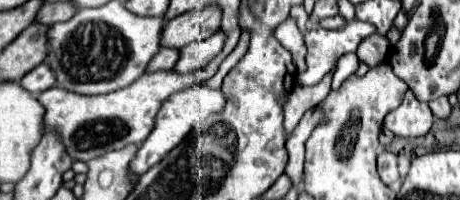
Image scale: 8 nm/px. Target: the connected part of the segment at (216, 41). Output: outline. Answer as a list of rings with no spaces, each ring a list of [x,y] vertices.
[[[219,29],[209,39],[197,41],[197,43],[191,43],[191,45],[183,47],[181,57],[175,65],[175,71],[177,73],[191,73],[195,69],[203,69],[215,55],[219,55],[219,51],[223,49],[225,39],[227,39],[225,31]]]

